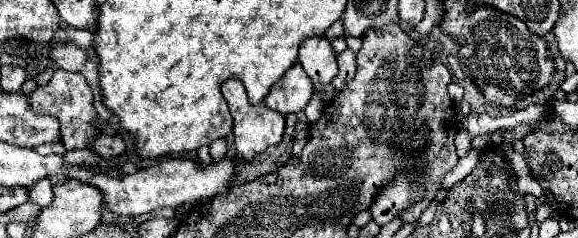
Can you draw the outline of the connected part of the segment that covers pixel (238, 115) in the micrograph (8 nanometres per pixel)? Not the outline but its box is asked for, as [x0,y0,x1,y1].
[222,79,286,161]

